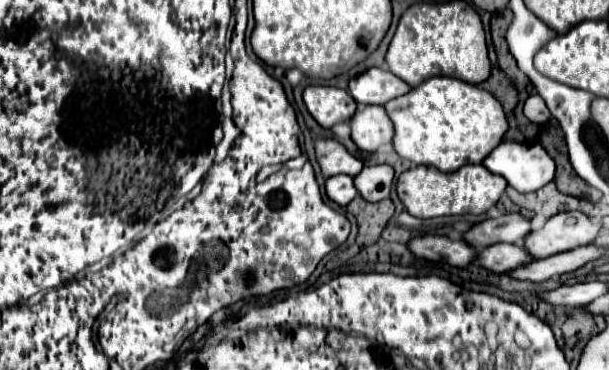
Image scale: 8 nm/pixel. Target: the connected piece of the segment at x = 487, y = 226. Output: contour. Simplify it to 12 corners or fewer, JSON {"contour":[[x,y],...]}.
{"contour":[[501,215],[473,225],[465,243],[477,251],[495,243],[521,245],[531,223]]}

